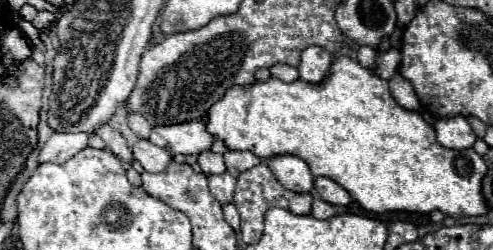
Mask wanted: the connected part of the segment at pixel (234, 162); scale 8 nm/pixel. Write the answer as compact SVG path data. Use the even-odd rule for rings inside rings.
M228 150L224 154L224 164L226 164L226 170L236 178L240 172L248 170L248 168L254 168L262 162L262 158L254 156L252 152L236 152L236 150Z

